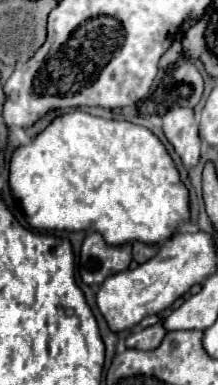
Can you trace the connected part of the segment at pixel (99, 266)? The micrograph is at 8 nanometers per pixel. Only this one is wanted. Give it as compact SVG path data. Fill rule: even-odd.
M91 233L85 237L81 245L81 257L79 257L79 275L83 283L97 287L107 277L129 269L131 265L131 245L113 247L103 241L99 233Z

